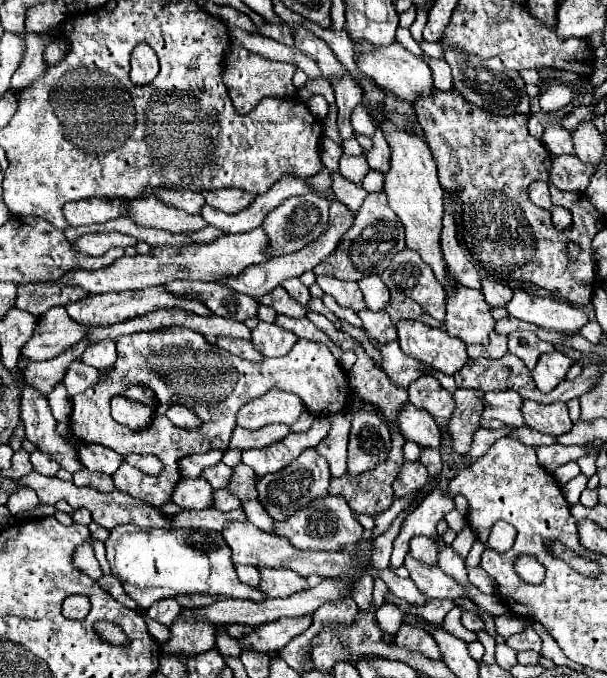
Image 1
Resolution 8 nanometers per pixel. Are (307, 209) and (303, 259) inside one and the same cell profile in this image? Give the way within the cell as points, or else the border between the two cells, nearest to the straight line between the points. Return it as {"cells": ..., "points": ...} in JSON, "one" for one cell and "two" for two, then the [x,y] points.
{"cells":"two","points":[[276,257],[302,250],[304,246],[310,245],[310,242],[313,242],[320,234],[323,234],[328,227],[330,204],[332,204],[332,201]]}

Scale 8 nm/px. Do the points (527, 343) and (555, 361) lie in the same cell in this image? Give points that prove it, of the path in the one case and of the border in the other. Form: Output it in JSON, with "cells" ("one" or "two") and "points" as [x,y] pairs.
{"cells":"two","points":[[531,371],[534,371],[534,368],[536,367],[538,360],[544,354],[554,352],[555,350]]}

